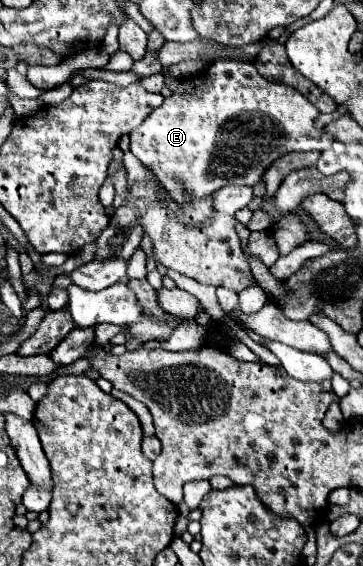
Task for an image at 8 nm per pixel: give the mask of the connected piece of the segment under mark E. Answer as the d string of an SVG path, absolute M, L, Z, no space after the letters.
M216 60L210 68L194 78L174 80L166 78L166 86L172 88L172 96L164 104L150 112L150 116L130 132L130 150L146 166L150 166L162 184L172 192L178 204L186 204L192 194L204 196L216 192L226 184L254 186L260 182L264 170L288 152L326 150L334 136L314 128L318 110L292 86L264 80L254 64L238 60Z

